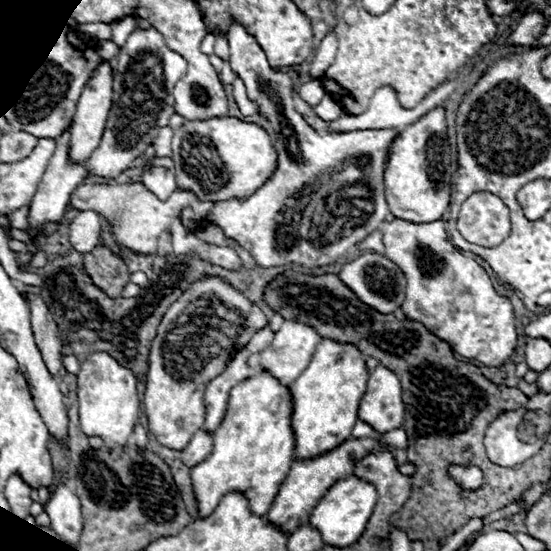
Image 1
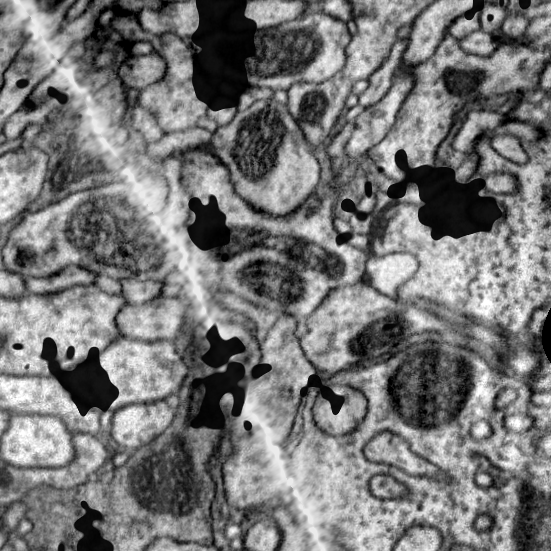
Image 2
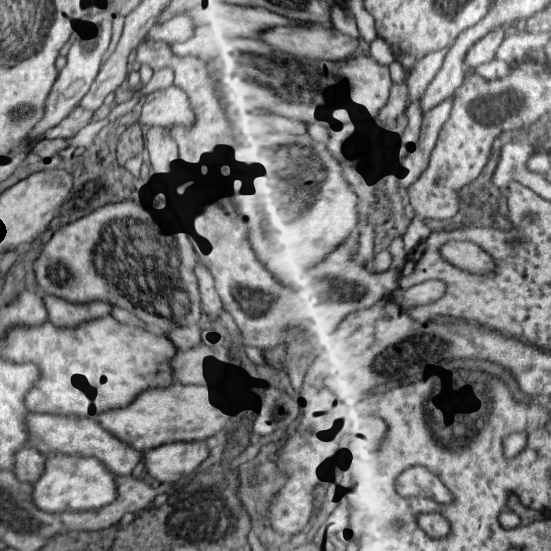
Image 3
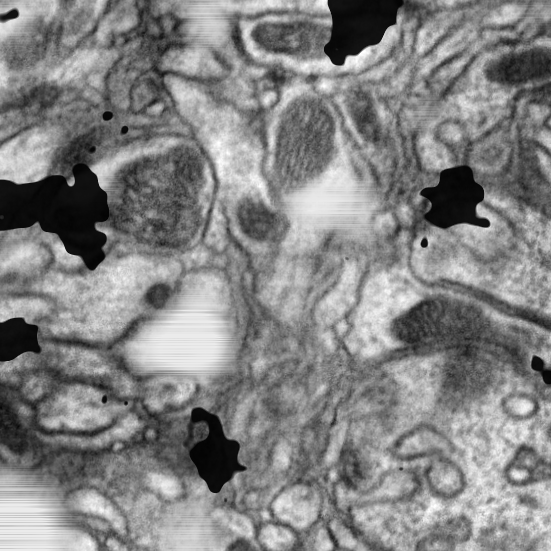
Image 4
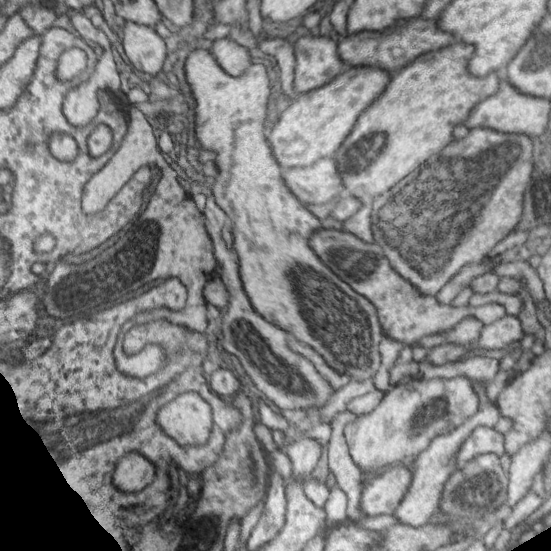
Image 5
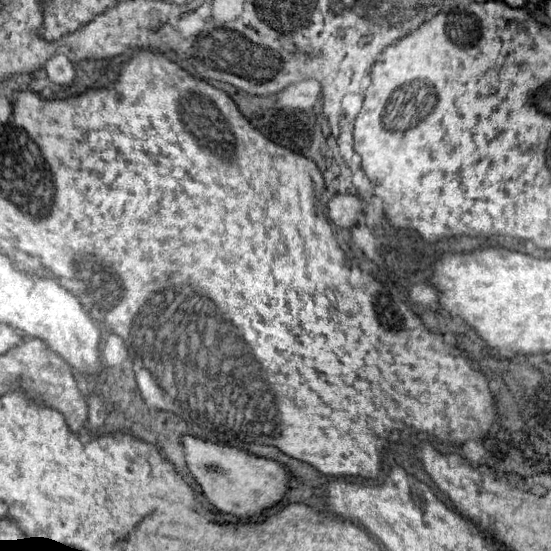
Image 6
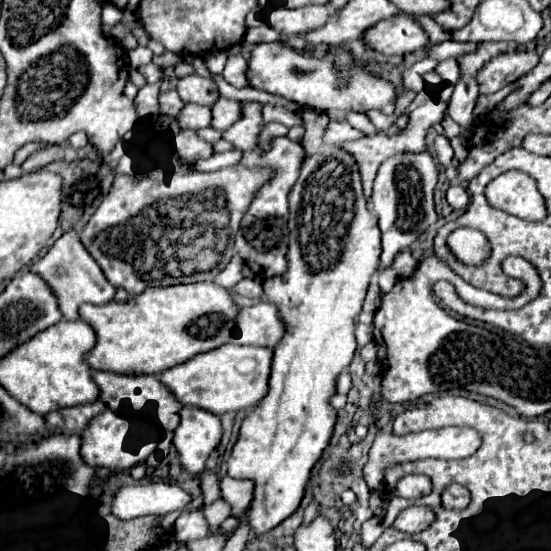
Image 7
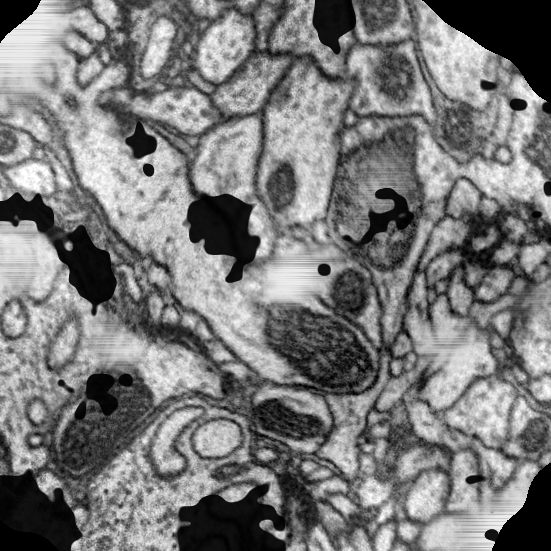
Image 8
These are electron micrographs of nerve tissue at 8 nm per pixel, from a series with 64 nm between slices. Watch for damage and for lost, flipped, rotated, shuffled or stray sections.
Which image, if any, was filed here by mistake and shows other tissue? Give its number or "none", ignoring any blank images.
6

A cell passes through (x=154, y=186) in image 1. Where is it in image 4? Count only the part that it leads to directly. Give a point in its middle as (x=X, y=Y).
(x=267, y=98)

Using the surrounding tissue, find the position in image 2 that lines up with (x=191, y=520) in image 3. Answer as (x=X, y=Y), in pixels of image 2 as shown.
(x=152, y=487)

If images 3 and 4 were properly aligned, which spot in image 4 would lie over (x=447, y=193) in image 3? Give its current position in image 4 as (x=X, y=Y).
(x=455, y=146)

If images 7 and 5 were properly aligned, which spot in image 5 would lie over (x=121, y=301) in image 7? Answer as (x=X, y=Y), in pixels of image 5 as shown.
(x=457, y=120)

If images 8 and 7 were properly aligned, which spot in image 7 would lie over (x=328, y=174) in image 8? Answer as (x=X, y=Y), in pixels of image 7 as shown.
(x=176, y=292)

